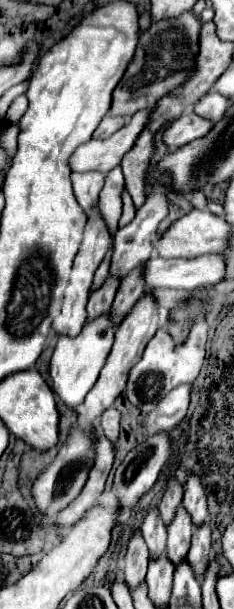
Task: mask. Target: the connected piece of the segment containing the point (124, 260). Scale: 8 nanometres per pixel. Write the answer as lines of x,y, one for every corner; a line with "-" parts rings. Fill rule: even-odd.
156,179
152,185
152,191
146,197
146,203
136,211
136,217
126,227
118,229
118,233
114,237
114,255
112,255
112,265
110,265
110,271
114,271
116,275
124,277
130,269
148,261
148,257
152,253
152,239
158,231
158,225
168,215
166,193
168,193
168,187
164,187
164,179

